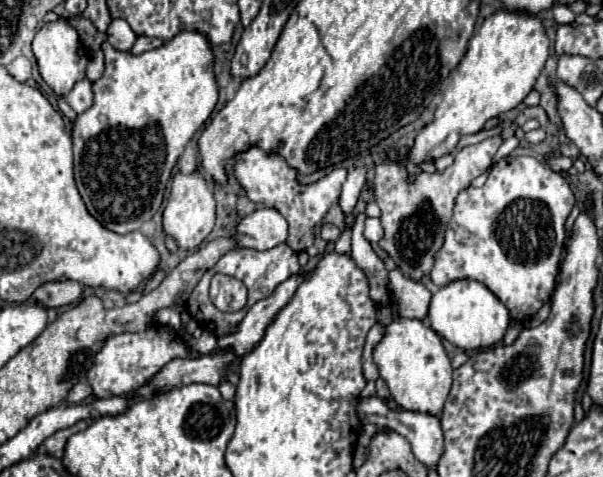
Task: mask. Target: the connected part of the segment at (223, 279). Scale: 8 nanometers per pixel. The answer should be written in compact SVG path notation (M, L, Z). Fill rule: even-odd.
M214 274L210 282L210 300L220 312L236 312L246 306L248 290L242 280L226 274Z

